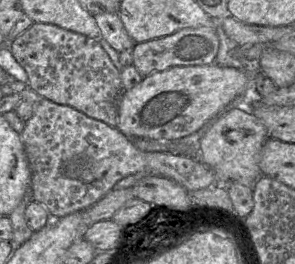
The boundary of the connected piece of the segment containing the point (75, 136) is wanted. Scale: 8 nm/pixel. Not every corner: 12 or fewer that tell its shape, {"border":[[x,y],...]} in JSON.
{"border":[[29,87],[31,199],[52,218],[132,174],[187,191],[199,159],[141,151],[117,127]]}

